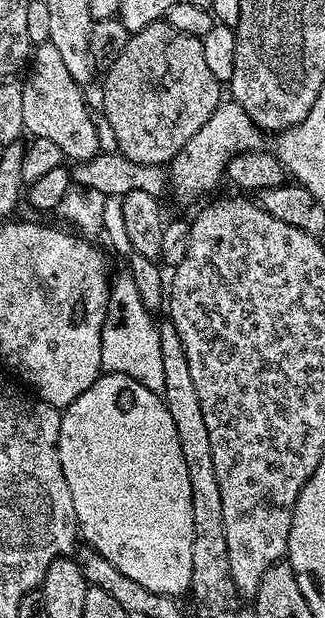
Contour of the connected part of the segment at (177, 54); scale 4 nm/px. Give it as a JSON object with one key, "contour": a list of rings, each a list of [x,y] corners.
{"contour":[[[165,20],[148,24],[148,28],[143,30],[133,31],[124,50],[109,63],[107,70],[110,71],[106,74],[106,87],[102,90],[106,122],[118,141],[117,153],[128,156],[128,160],[136,160],[136,164],[162,166],[169,163],[188,144],[188,140],[192,140],[192,136],[204,128],[224,98],[223,83],[212,76],[204,60],[202,39],[172,28],[172,24]]]}

